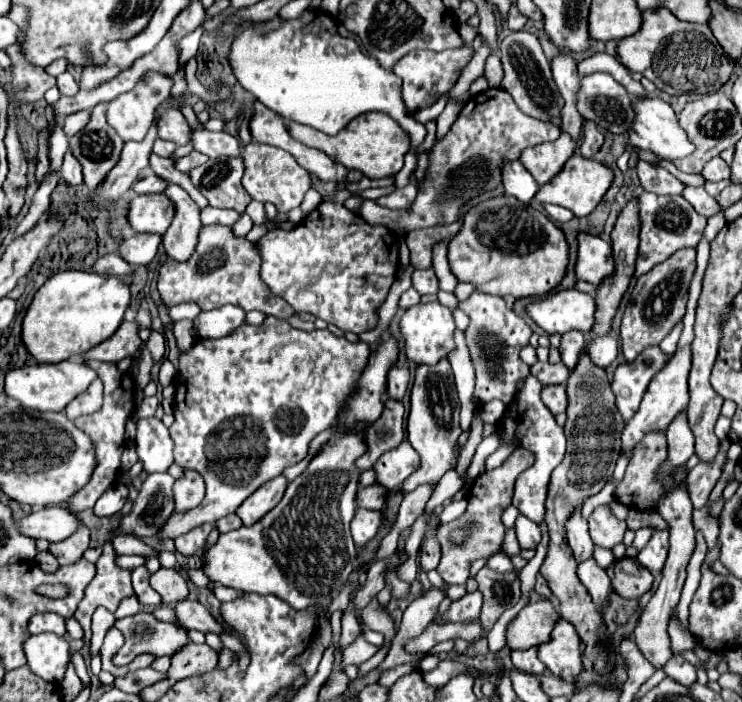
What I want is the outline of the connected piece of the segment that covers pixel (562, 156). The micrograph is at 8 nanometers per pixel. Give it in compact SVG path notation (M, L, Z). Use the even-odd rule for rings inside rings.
M560 135L552 143L542 143L540 147L528 147L528 151L520 155L520 161L538 181L538 185L546 185L562 171L564 163L574 153L574 145L576 143L572 143L568 135Z

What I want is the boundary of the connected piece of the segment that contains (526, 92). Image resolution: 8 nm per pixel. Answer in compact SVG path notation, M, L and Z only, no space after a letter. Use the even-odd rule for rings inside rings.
M524 29L508 33L500 41L500 59L502 59L502 69L504 69L502 89L514 97L520 111L542 121L548 121L552 115L558 117L560 103L564 103L564 99L560 99L560 91L556 91L556 83L550 73L550 63L544 57L538 37Z

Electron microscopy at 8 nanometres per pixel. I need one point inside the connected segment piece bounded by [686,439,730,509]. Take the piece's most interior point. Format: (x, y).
(700, 481)

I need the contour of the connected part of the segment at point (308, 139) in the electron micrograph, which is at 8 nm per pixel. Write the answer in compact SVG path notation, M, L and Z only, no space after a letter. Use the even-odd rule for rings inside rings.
M384 113L360 115L360 119L352 119L352 123L348 123L348 127L344 127L344 131L338 135L324 135L322 131L292 121L288 127L300 143L324 151L336 163L342 163L348 169L356 169L370 179L394 177L404 167L404 155L410 151L410 135L390 115Z

